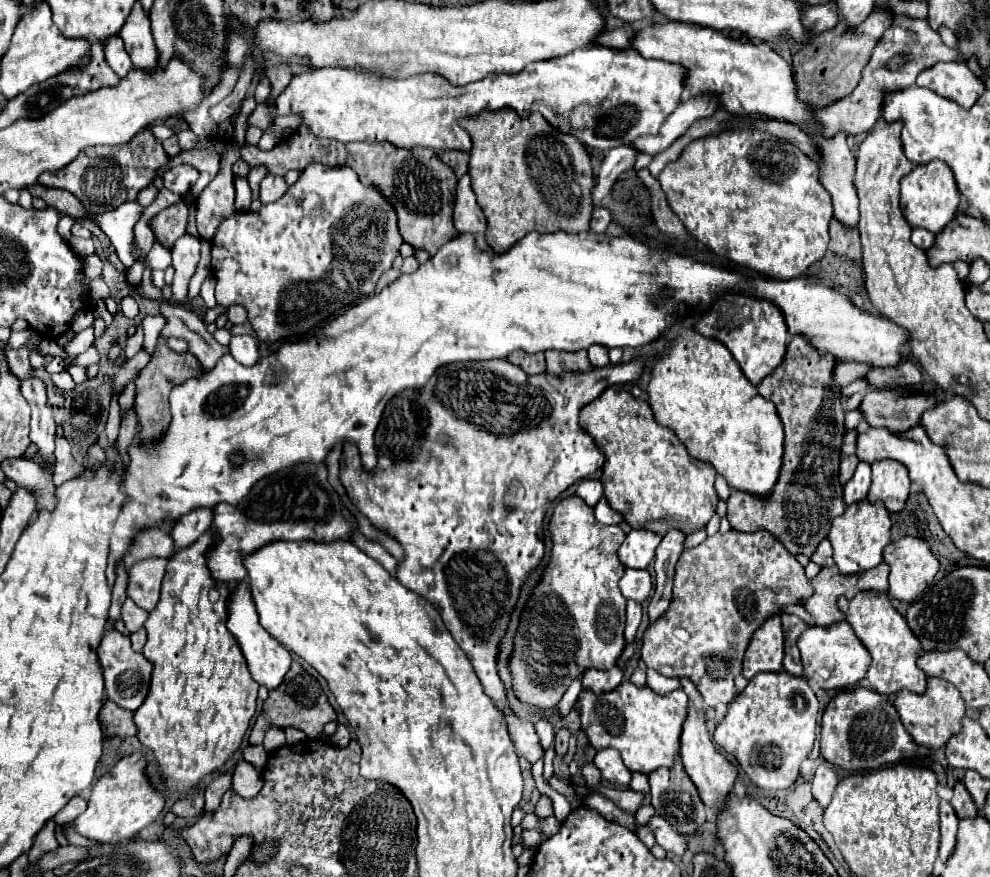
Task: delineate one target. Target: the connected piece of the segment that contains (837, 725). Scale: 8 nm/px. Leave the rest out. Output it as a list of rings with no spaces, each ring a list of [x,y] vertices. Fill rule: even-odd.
[[[859,687],[843,691],[829,701],[821,721],[821,755],[831,765],[847,771],[873,771],[883,765],[913,759],[917,745],[905,731],[891,697]]]

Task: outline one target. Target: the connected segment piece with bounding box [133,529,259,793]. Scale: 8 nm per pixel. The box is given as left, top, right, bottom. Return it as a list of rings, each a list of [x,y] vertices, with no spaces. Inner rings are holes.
[[[207,529],[193,545],[189,545],[189,549],[181,549],[181,551],[177,551],[177,553],[171,555],[171,559],[169,559],[169,563],[167,563],[167,573],[165,573],[165,579],[163,579],[161,599],[159,599],[157,607],[149,613],[149,617],[147,617],[147,621],[145,621],[147,643],[145,643],[145,647],[143,647],[143,655],[145,655],[149,661],[153,661],[155,667],[153,667],[153,677],[151,677],[149,695],[147,695],[145,703],[135,711],[135,717],[133,717],[133,719],[135,719],[135,725],[137,725],[137,737],[139,737],[139,741],[143,743],[143,747],[147,747],[147,749],[153,751],[153,755],[155,755],[155,759],[157,759],[161,771],[163,771],[163,775],[167,775],[165,787],[177,789],[177,791],[181,791],[181,793],[187,793],[187,791],[195,789],[195,783],[197,783],[203,775],[215,773],[215,771],[239,749],[241,739],[243,739],[245,731],[249,729],[251,717],[255,715],[255,709],[257,709],[255,703],[257,703],[257,689],[259,689],[259,685],[251,679],[251,673],[247,671],[243,653],[241,653],[241,649],[239,649],[235,637],[233,637],[231,631],[227,629],[227,615],[229,615],[229,613],[227,613],[227,601],[229,601],[231,589],[229,589],[229,585],[225,585],[225,583],[215,583],[213,577],[211,577],[211,573],[209,573],[209,569],[207,569],[205,557],[207,557],[209,549],[213,549],[213,543],[215,543],[215,541],[213,541],[213,529]],[[213,587],[219,589],[219,593],[221,593],[219,601],[215,601],[215,603],[211,603],[211,601],[207,599],[207,593],[209,593],[209,589],[213,589]]]

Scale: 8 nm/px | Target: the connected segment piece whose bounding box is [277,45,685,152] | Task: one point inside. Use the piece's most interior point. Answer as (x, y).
(631, 96)

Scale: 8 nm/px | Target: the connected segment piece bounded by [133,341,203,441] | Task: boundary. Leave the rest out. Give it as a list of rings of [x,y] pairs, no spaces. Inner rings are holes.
[[[159,341],[157,343],[157,349],[155,349],[155,355],[151,357],[149,365],[139,373],[137,381],[135,381],[135,401],[133,401],[133,411],[137,415],[137,421],[139,421],[139,437],[141,441],[155,441],[157,437],[161,437],[167,429],[169,429],[169,423],[171,423],[171,413],[169,413],[169,393],[175,385],[181,385],[183,381],[191,379],[191,377],[197,377],[203,373],[203,367],[201,363],[197,361],[195,355],[191,353],[175,353],[167,347],[165,341]]]

